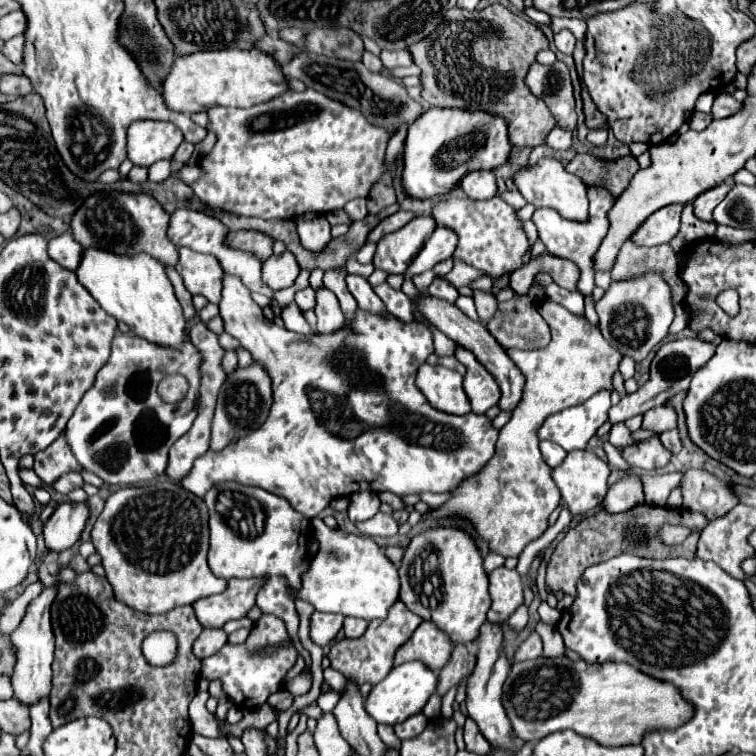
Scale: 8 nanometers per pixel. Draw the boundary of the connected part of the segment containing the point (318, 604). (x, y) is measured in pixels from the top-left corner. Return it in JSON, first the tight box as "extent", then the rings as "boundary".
{"extent":[293,518,399,620],"boundary":[[[321,518],[311,522],[311,530],[321,548],[311,560],[309,570],[303,574],[301,588],[293,590],[295,600],[313,604],[317,612],[339,612],[343,616],[373,620],[385,618],[387,610],[399,598],[399,574],[383,550],[371,540],[343,530],[333,530]]]}

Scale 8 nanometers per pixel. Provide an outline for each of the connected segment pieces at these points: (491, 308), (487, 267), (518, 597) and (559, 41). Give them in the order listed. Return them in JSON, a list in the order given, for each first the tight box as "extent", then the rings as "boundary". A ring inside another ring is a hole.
[{"extent":[473,290,497,322],"boundary":[[[473,290],[473,300],[475,300],[475,306],[477,306],[477,314],[479,314],[479,320],[481,322],[487,322],[493,314],[495,314],[495,308],[497,308],[497,300],[493,296],[493,292],[483,292],[483,290]]]},{"extent":[431,191,529,282],"boundary":[[[453,191],[435,202],[431,216],[435,218],[437,226],[449,228],[457,234],[459,242],[453,256],[481,270],[493,282],[497,282],[505,274],[513,274],[523,266],[523,256],[529,250],[529,238],[523,230],[523,222],[517,218],[517,210],[499,196],[487,202],[477,202],[471,198],[457,197]]]},{"extent":[487,566,523,622],"boundary":[[[505,566],[495,568],[489,574],[489,592],[493,604],[487,612],[487,620],[505,622],[523,604],[523,578],[517,570]]]},{"extent":[555,30,575,54],"boundary":[[[561,30],[559,34],[555,34],[555,46],[559,52],[563,54],[573,54],[575,48],[575,36],[569,30]]]}]

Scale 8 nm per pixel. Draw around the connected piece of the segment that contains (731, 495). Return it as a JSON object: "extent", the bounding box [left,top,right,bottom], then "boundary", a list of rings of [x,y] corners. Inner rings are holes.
{"extent":[679,470,737,520],"boundary":[[[687,470],[679,486],[686,509],[703,512],[707,520],[715,520],[737,506],[737,496],[731,484],[733,482],[721,482],[705,470]],[[695,498],[699,498],[699,502],[693,502]]]}

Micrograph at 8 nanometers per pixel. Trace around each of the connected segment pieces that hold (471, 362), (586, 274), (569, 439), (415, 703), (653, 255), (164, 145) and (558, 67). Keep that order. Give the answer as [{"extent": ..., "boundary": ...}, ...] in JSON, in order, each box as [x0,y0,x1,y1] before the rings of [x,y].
[{"extent":[455,346,501,414],"boundary":[[[461,346],[457,348],[455,356],[461,360],[461,364],[467,368],[463,376],[463,390],[471,400],[475,414],[485,414],[491,406],[495,406],[501,398],[501,390],[495,382],[495,378],[475,360],[475,356]]]},{"extent":[533,184,617,296],"boundary":[[[599,184],[589,186],[587,194],[589,194],[589,218],[585,222],[565,220],[553,208],[537,208],[535,214],[533,214],[533,222],[535,222],[537,230],[539,230],[539,238],[547,246],[549,254],[571,260],[571,262],[575,262],[579,266],[581,280],[577,283],[577,291],[583,296],[589,296],[595,288],[593,260],[595,260],[595,252],[599,250],[599,244],[603,242],[603,236],[609,230],[607,212],[611,210],[613,202],[617,200],[615,196],[611,196],[611,192],[607,192],[607,188],[603,188]]]},{"extent":[539,390,611,452],"boundary":[[[603,390],[591,396],[581,406],[571,406],[567,410],[549,416],[539,430],[539,438],[555,442],[567,452],[585,450],[587,442],[595,436],[599,426],[607,422],[609,408],[611,408],[611,396],[609,392]]]},{"extent":[365,662,437,724],"boundary":[[[405,662],[401,666],[393,666],[391,672],[385,676],[385,680],[381,680],[379,684],[373,686],[365,708],[367,712],[375,718],[375,722],[379,724],[397,724],[407,720],[413,714],[419,714],[423,710],[423,706],[427,704],[427,700],[431,698],[431,694],[437,688],[437,674],[433,670],[429,670],[425,664],[421,662]]]},{"extent":[611,240,687,304],"boundary":[[[627,240],[615,260],[615,266],[611,268],[611,278],[617,280],[627,280],[631,276],[641,276],[643,272],[653,272],[659,270],[663,272],[663,280],[671,284],[671,294],[673,294],[673,304],[681,304],[687,292],[687,286],[679,278],[679,262],[669,244],[659,244],[653,248],[641,248],[635,246],[631,240]]]},{"extent":[127,120,183,166],"boundary":[[[137,120],[127,132],[129,160],[137,166],[151,166],[157,160],[171,160],[181,142],[183,132],[175,124]]]},{"extent":[525,62,577,130],"boundary":[[[535,62],[525,82],[529,90],[549,106],[553,118],[557,120],[557,126],[565,130],[575,130],[577,126],[575,98],[569,70],[563,62],[555,62],[553,66],[543,66]]]}]

